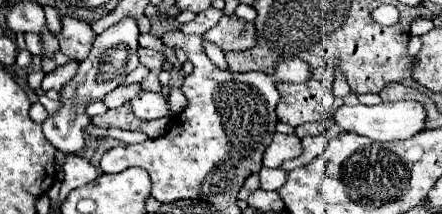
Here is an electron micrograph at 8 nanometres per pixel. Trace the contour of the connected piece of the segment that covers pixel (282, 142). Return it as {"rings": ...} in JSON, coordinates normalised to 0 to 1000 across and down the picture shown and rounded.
{"rings":[[[620,626],[615,636],[615,673],[602,692],[597,710],[597,738],[593,738],[593,766],[602,785],[629,785],[643,748],[656,748],[656,738],[670,738],[683,720],[683,673],[679,673],[679,645],[670,626]]]}

